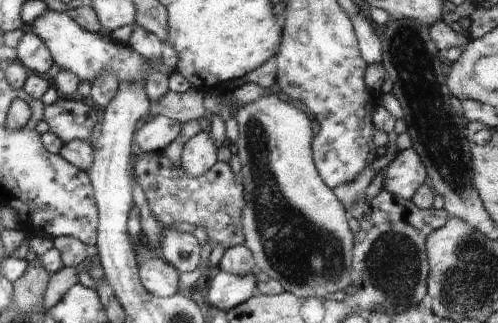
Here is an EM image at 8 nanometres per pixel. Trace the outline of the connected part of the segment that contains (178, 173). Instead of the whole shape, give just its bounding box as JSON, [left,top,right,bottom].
[133,151,246,249]

